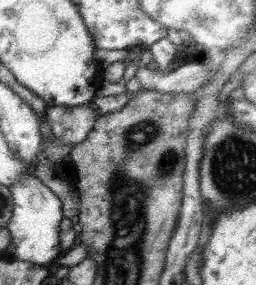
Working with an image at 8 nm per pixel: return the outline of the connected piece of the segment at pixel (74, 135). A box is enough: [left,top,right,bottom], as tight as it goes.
[46,104,98,144]

